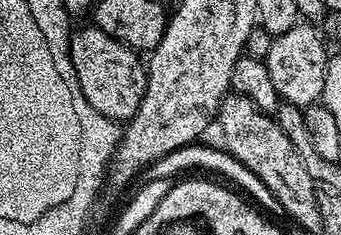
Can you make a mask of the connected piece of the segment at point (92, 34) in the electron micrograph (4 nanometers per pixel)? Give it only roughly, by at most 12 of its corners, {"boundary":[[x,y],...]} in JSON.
{"boundary":[[95,24],[71,35],[78,84],[117,124],[138,112],[141,55]]}

